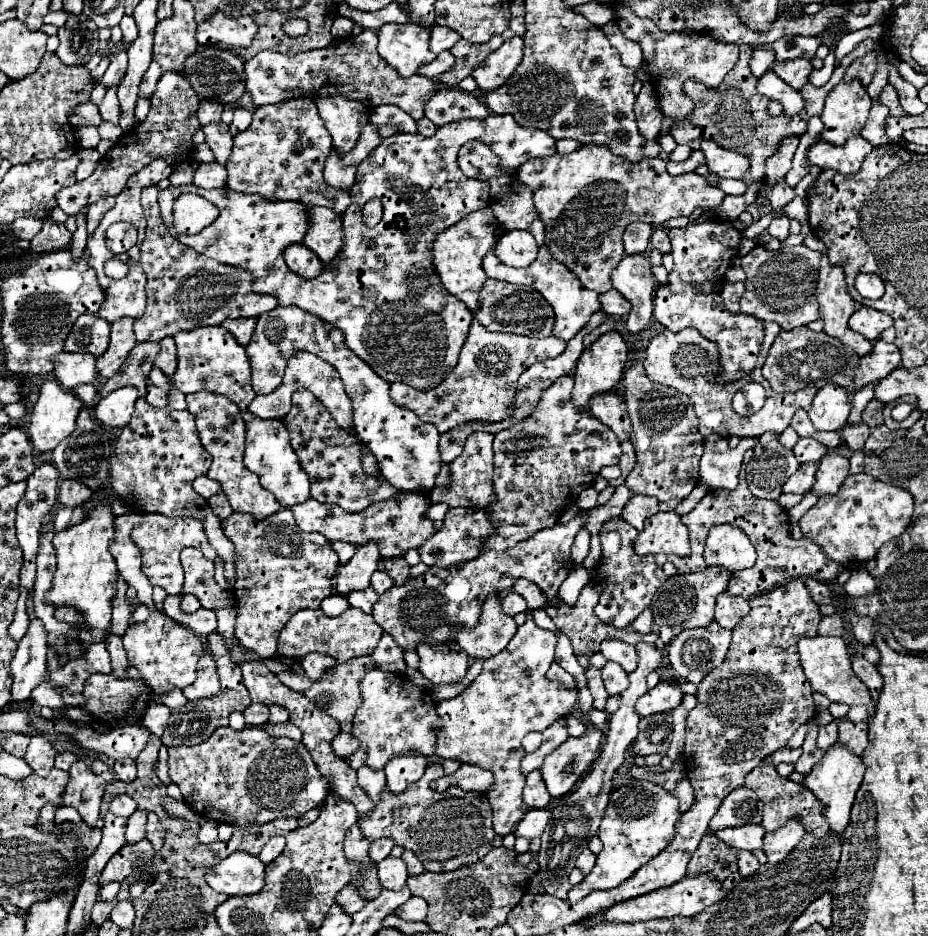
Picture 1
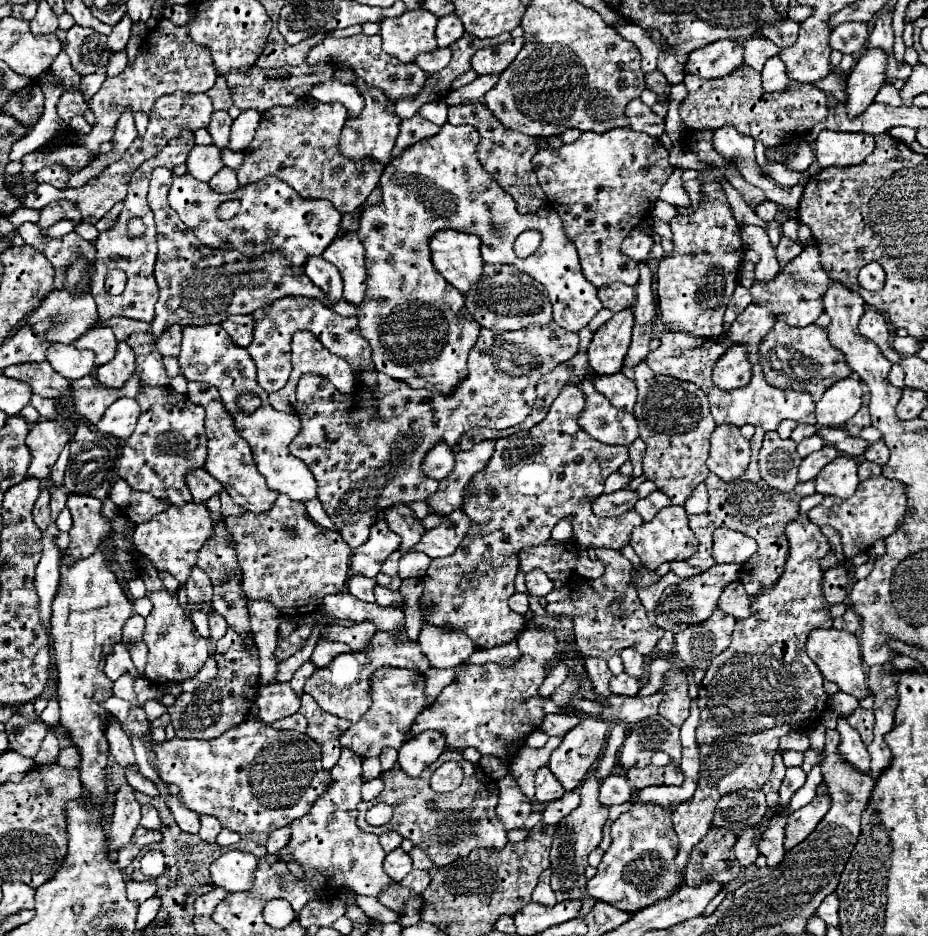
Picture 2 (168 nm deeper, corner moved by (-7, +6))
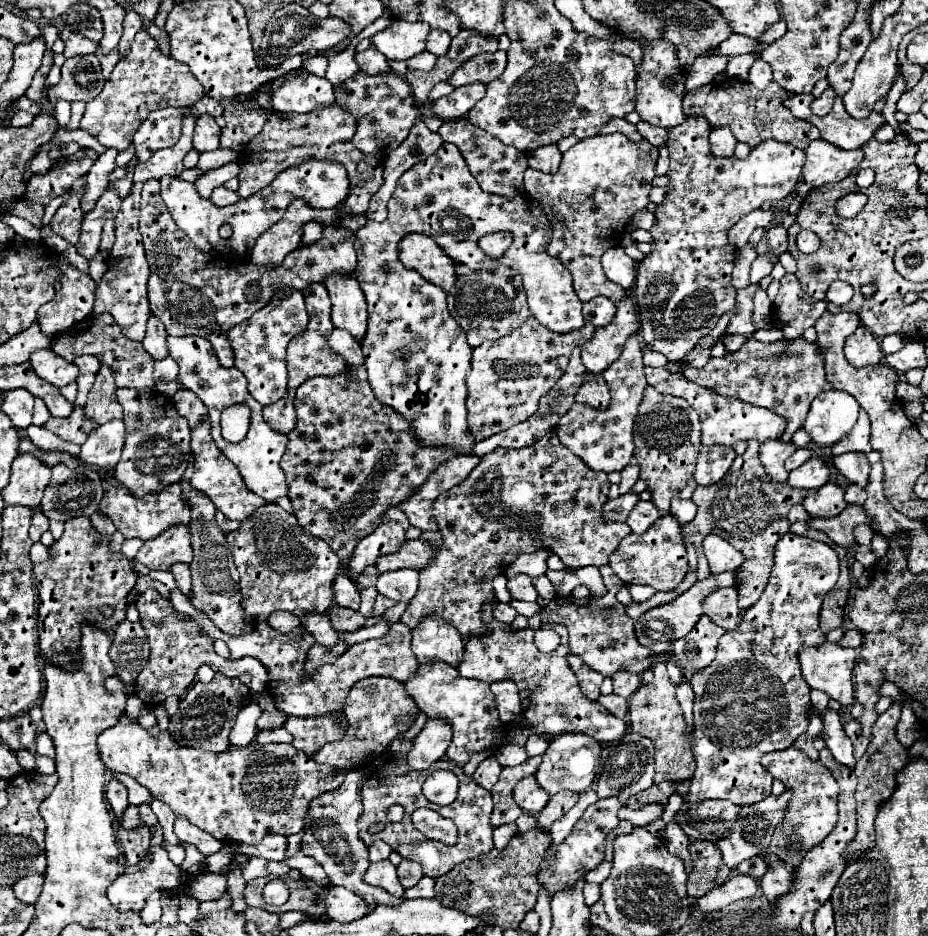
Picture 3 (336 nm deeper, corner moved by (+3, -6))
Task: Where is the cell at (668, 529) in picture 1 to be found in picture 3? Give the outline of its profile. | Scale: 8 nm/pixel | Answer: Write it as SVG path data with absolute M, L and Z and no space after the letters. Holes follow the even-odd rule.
M672 514L660 516L644 534L628 534L610 554L610 568L624 584L652 586L656 592L672 592L688 572L686 548L682 544L682 528Z

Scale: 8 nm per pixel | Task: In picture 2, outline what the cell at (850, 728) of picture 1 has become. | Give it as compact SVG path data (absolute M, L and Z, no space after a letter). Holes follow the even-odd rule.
M856 708L846 720L848 720L848 724L852 724L852 728L856 728L860 732L862 742L868 746L872 742L872 728L874 728L874 714L872 714L872 710Z

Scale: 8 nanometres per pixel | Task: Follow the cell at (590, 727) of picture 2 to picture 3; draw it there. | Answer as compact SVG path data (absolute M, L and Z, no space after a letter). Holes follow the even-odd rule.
M562 734L550 740L546 752L542 754L542 764L536 772L538 784L552 796L560 790L572 790L572 792L584 792L592 786L598 766L600 766L600 744L586 736L586 734Z

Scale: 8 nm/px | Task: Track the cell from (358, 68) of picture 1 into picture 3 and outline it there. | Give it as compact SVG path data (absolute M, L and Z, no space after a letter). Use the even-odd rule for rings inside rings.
M372 46L366 52L356 54L356 60L360 64L360 70L370 72L370 74L380 74L380 72L388 72L390 70L388 60L376 48L372 48Z

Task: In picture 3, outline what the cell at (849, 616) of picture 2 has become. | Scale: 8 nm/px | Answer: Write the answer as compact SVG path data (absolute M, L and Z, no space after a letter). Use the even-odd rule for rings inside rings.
M848 630L840 644L842 644L844 648L858 648L858 646L862 646L862 632L858 632L858 630Z

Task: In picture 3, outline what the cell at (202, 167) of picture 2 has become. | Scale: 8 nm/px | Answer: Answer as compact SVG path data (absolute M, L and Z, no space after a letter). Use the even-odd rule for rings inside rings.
M228 162L228 164L224 164L222 168L210 170L210 172L202 174L202 176L194 182L194 184L196 184L196 190L198 190L204 198L208 198L208 196L212 194L212 190L214 190L214 188L224 186L230 178L238 176L238 170L240 170L238 162Z

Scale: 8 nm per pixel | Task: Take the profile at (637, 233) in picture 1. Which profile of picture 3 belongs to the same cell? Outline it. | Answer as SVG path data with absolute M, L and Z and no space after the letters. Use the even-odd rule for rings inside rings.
M610 248L602 256L602 268L608 280L616 282L624 290L632 288L634 278L636 278L636 264L630 256L626 256L624 248Z

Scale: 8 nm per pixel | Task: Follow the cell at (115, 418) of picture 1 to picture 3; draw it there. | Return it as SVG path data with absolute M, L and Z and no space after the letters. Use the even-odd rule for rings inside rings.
M112 420L102 426L98 426L88 440L82 444L80 460L98 468L112 470L122 454L124 446L124 422L122 420Z

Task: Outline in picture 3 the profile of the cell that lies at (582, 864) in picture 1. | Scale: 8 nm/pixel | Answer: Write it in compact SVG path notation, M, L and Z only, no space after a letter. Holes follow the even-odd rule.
M602 862L598 868L594 868L586 874L586 882L602 884L602 880L606 880L606 876L610 876L610 868L612 868L612 862Z

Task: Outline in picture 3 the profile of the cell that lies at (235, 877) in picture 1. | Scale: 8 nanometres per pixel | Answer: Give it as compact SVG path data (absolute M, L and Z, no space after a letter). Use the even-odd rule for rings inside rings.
M204 872L194 878L194 882L190 884L190 892L200 902L218 900L226 892L226 876Z

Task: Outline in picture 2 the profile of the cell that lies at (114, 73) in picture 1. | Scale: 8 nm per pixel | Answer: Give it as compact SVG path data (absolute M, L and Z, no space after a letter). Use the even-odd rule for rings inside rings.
M124 16L112 30L112 34L108 36L108 46L110 50L116 50L116 52L124 52L126 50L126 44L130 40L130 26L132 26L132 20L128 16Z

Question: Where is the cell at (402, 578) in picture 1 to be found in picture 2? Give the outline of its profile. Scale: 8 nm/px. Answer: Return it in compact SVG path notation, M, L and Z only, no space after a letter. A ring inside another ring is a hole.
M396 550L396 552L392 552L390 556L388 556L388 560L382 564L382 572L384 574L388 574L388 576L398 576L398 560L400 560L400 552Z

